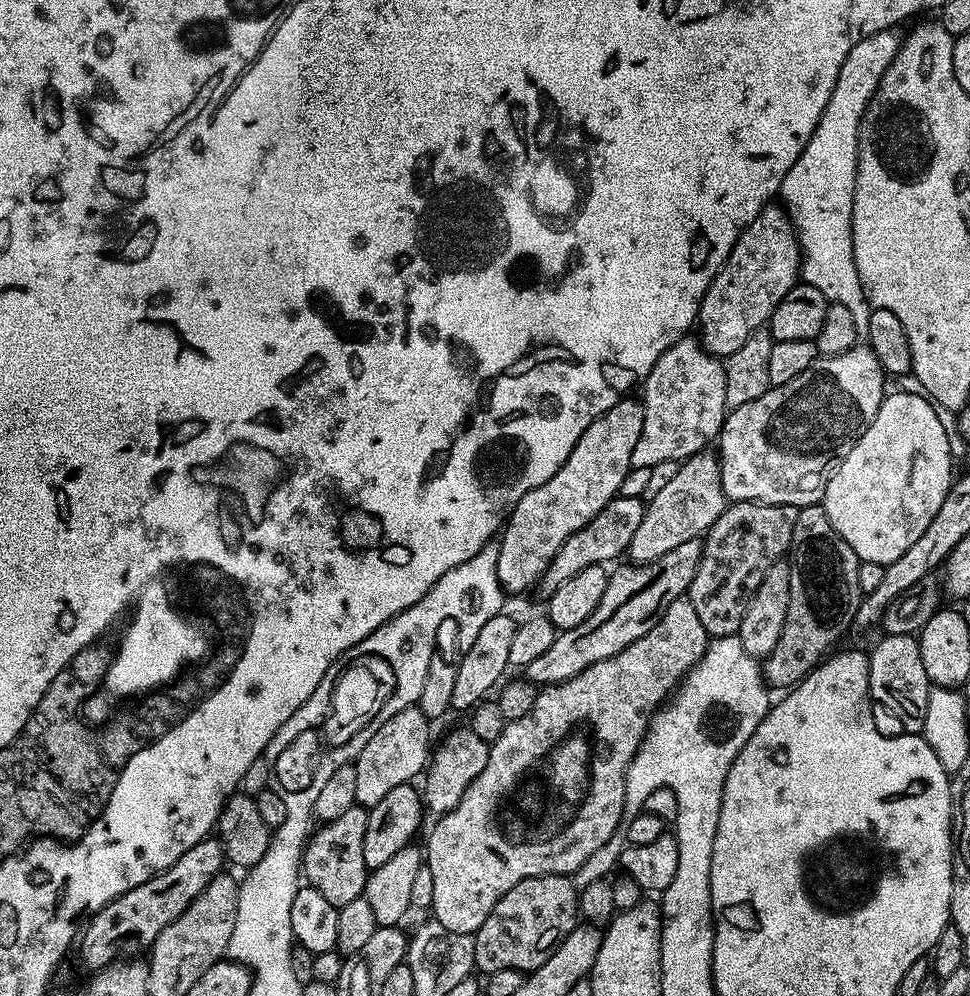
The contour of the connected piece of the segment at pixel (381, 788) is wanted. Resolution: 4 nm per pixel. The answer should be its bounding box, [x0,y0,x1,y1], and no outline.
[356,706,430,809]

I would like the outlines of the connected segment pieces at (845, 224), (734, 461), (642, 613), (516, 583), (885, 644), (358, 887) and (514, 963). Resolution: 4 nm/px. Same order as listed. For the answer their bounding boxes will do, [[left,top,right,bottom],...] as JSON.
[[779,30,902,334],[718,346,886,510],[527,539,701,686],[498,398,644,593],[868,632,930,733],[302,807,370,909],[474,876,578,974]]

